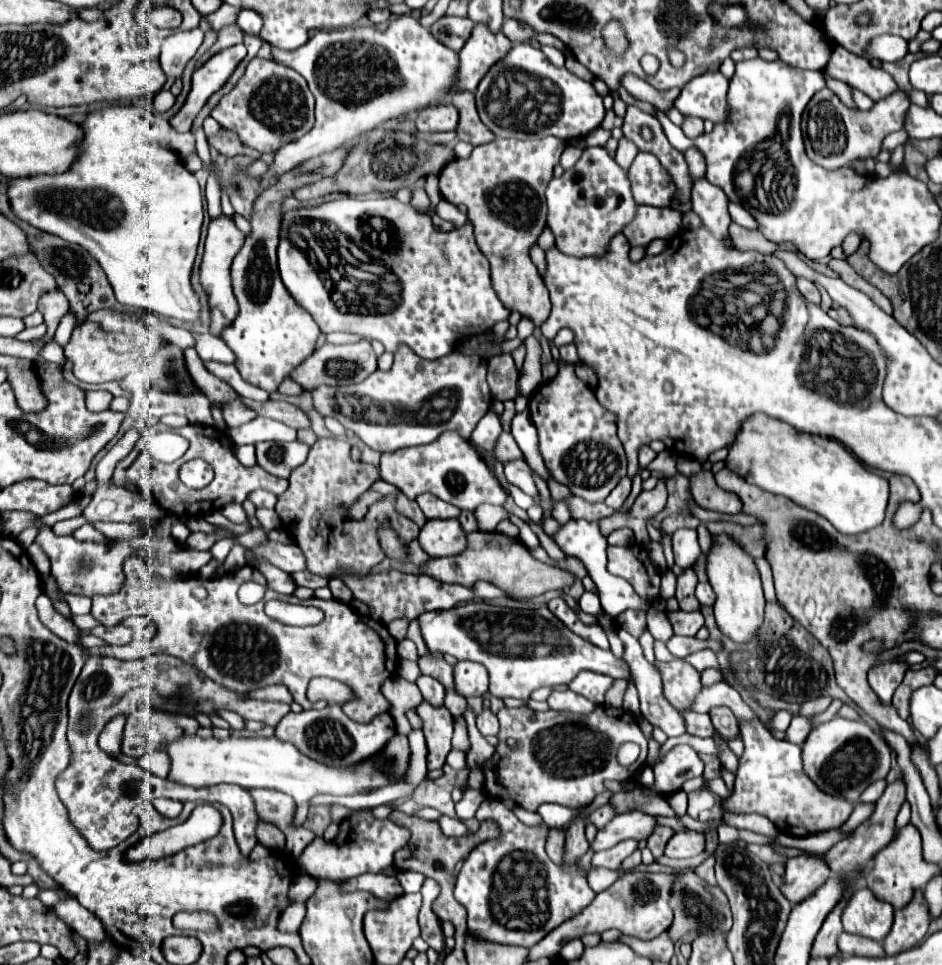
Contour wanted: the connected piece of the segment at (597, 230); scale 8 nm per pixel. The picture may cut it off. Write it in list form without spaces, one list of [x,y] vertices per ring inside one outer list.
[[[586,147],[574,167],[566,169],[562,177],[552,177],[546,189],[546,203],[546,225],[554,233],[556,247],[574,257],[602,257],[608,251],[610,239],[630,225],[638,207],[630,191],[628,171],[604,147]]]

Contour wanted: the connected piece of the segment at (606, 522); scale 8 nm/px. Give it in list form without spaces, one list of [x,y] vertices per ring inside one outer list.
[[[667,477],[659,479],[658,485],[652,489],[652,491],[642,491],[638,495],[638,499],[634,501],[632,509],[626,511],[626,513],[614,513],[606,519],[600,519],[600,531],[604,537],[608,536],[608,533],[612,529],[622,529],[622,527],[628,527],[634,531],[634,535],[648,535],[646,531],[646,523],[664,509],[666,505],[666,484]]]

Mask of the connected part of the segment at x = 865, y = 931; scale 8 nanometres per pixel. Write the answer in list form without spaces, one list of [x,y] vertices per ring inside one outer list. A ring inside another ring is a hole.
[[[866,887],[854,891],[848,899],[842,911],[842,925],[846,933],[882,941],[892,927],[892,915],[894,907],[886,901],[878,901],[878,897]]]

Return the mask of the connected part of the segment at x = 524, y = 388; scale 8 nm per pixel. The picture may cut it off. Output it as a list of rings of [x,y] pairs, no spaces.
[[[530,335],[526,341],[526,361],[524,361],[524,367],[520,371],[520,379],[518,379],[518,391],[520,395],[528,397],[536,391],[536,387],[542,383],[542,363],[540,363],[540,355],[542,355],[542,349],[540,349],[540,343],[534,335]]]

